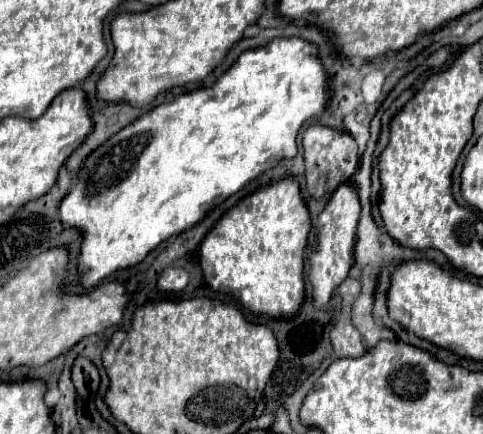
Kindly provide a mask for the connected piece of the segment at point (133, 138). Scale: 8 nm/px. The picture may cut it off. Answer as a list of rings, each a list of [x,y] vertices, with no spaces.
[[[279,38],[279,40],[271,40],[269,44],[255,48],[255,50],[247,50],[243,52],[235,64],[231,68],[227,68],[213,86],[207,88],[199,88],[193,90],[189,94],[177,96],[173,102],[165,102],[149,112],[145,112],[143,116],[139,116],[135,122],[127,124],[125,128],[121,128],[117,134],[113,134],[109,140],[105,140],[99,148],[95,148],[87,160],[83,162],[77,178],[73,180],[69,192],[63,196],[63,200],[59,202],[59,218],[65,226],[69,228],[77,228],[81,234],[81,250],[77,256],[77,270],[79,270],[79,284],[85,288],[91,288],[95,284],[99,284],[105,276],[123,270],[123,268],[131,268],[135,264],[139,264],[155,246],[159,246],[163,240],[167,240],[169,236],[181,234],[183,230],[191,228],[193,224],[197,224],[199,220],[203,220],[207,216],[209,210],[213,210],[213,206],[225,202],[231,194],[239,192],[245,184],[249,184],[253,178],[257,178],[259,174],[263,174],[265,170],[277,166],[281,160],[285,158],[293,158],[297,154],[297,132],[303,126],[303,122],[307,122],[313,116],[319,116],[329,100],[329,78],[321,66],[321,60],[317,58],[317,46],[305,42],[303,38]]]

